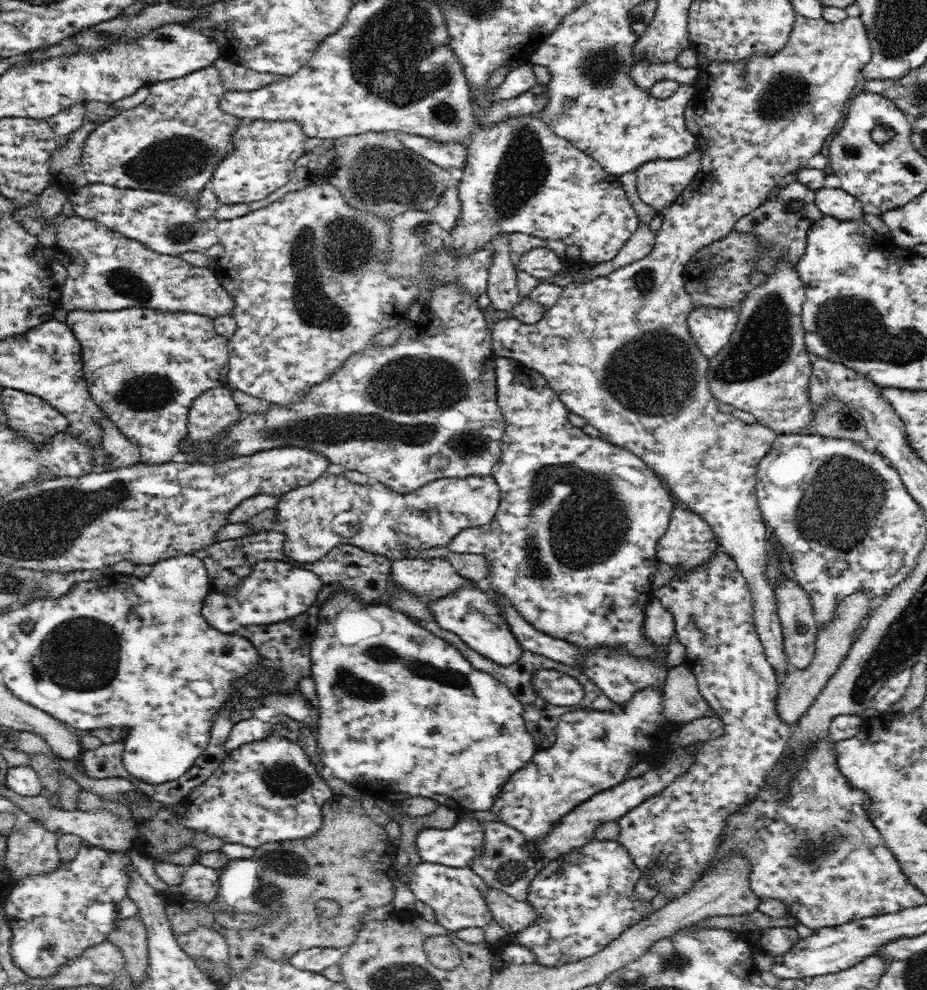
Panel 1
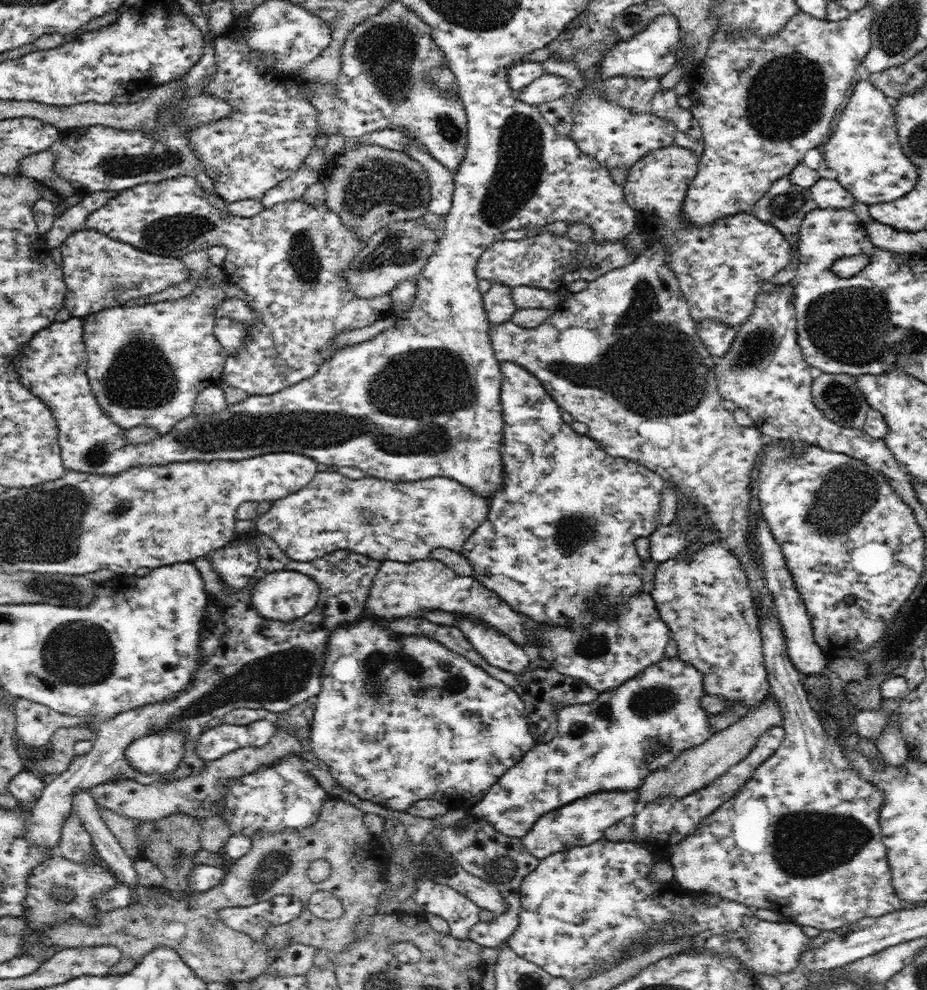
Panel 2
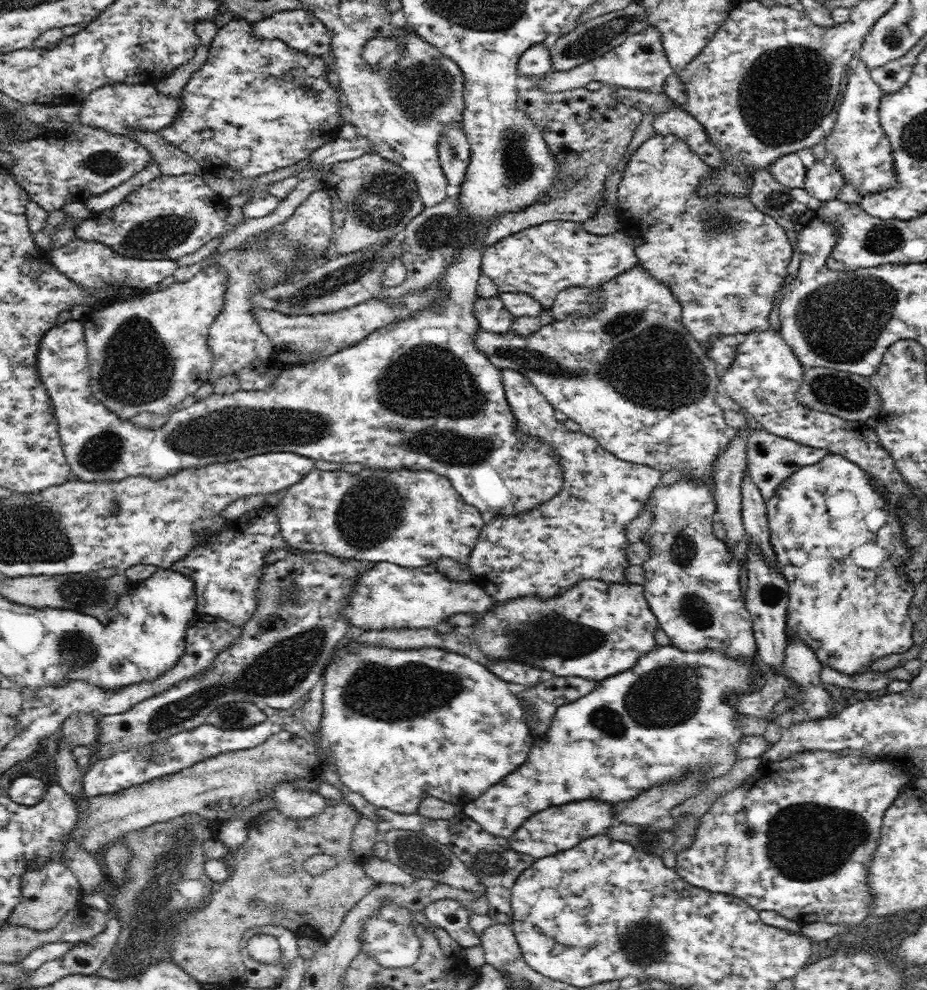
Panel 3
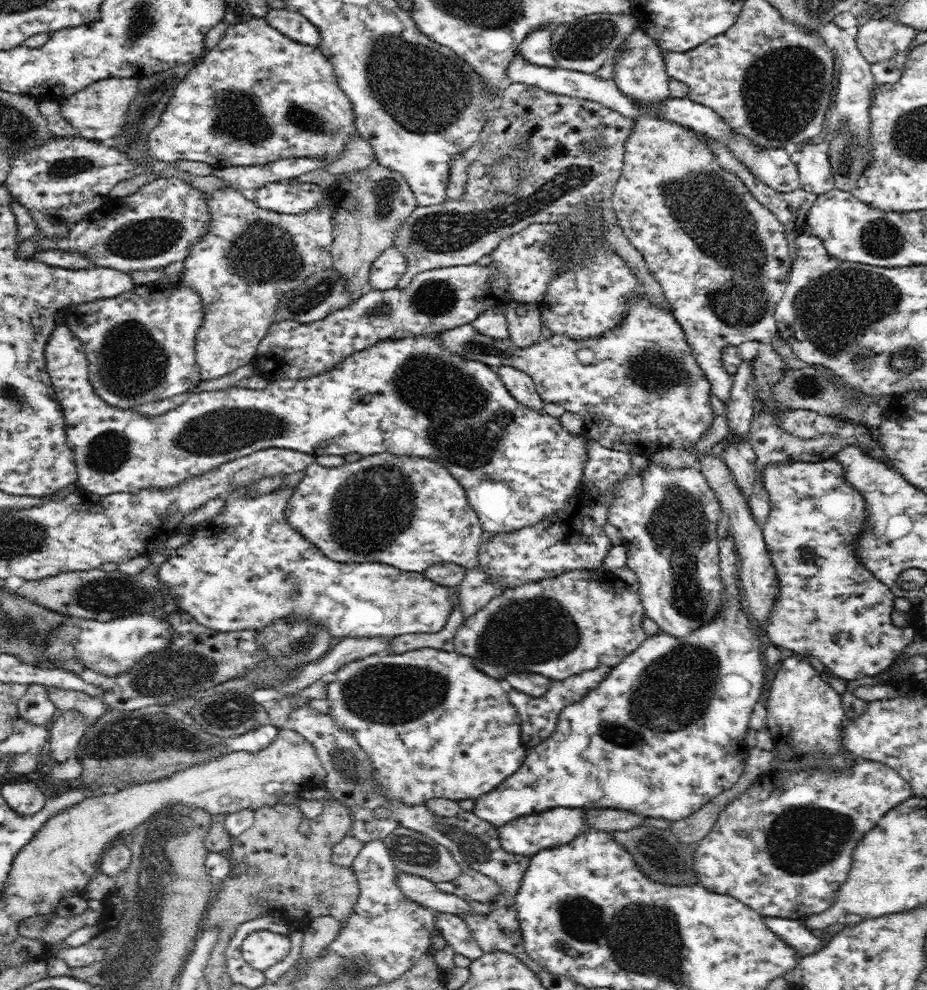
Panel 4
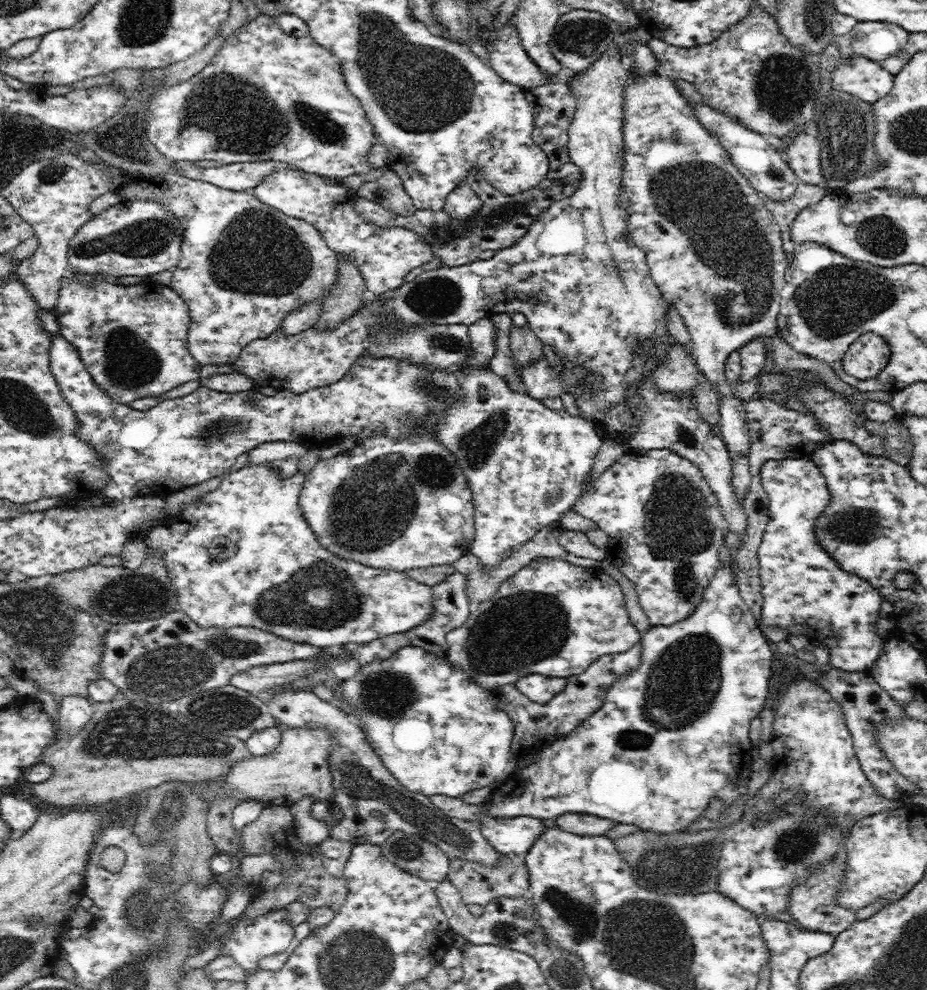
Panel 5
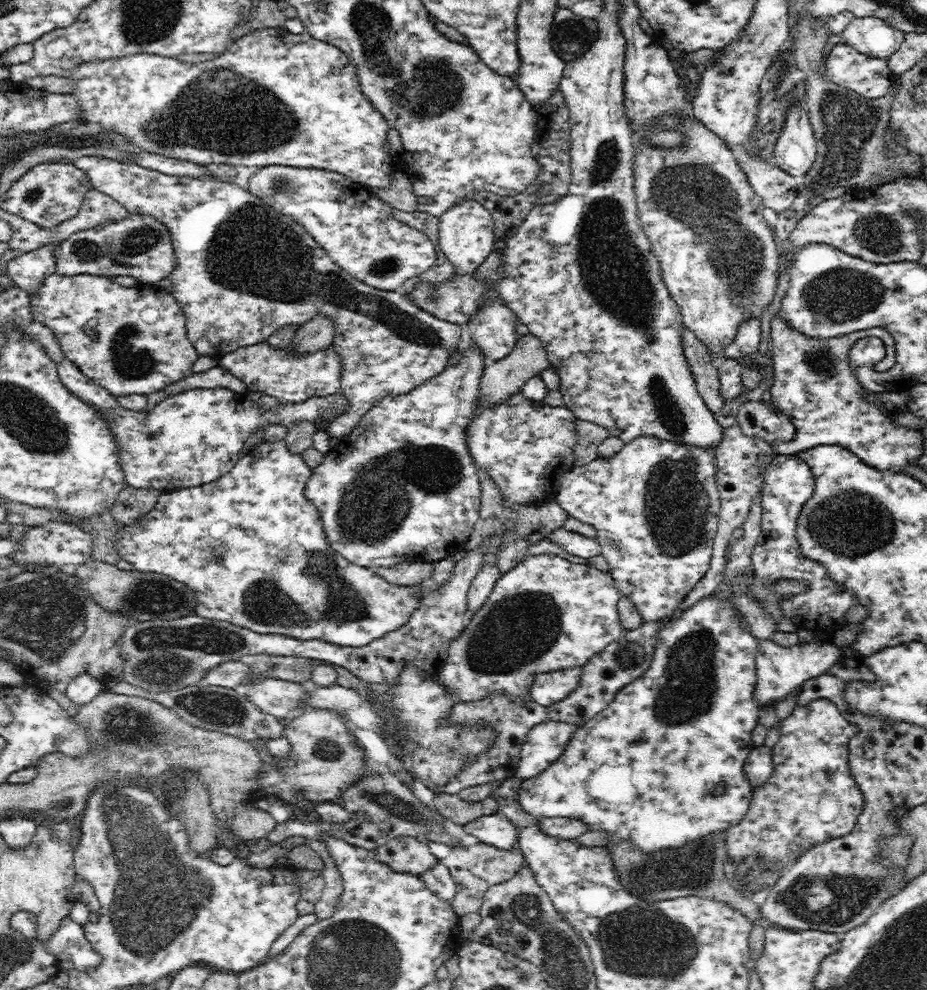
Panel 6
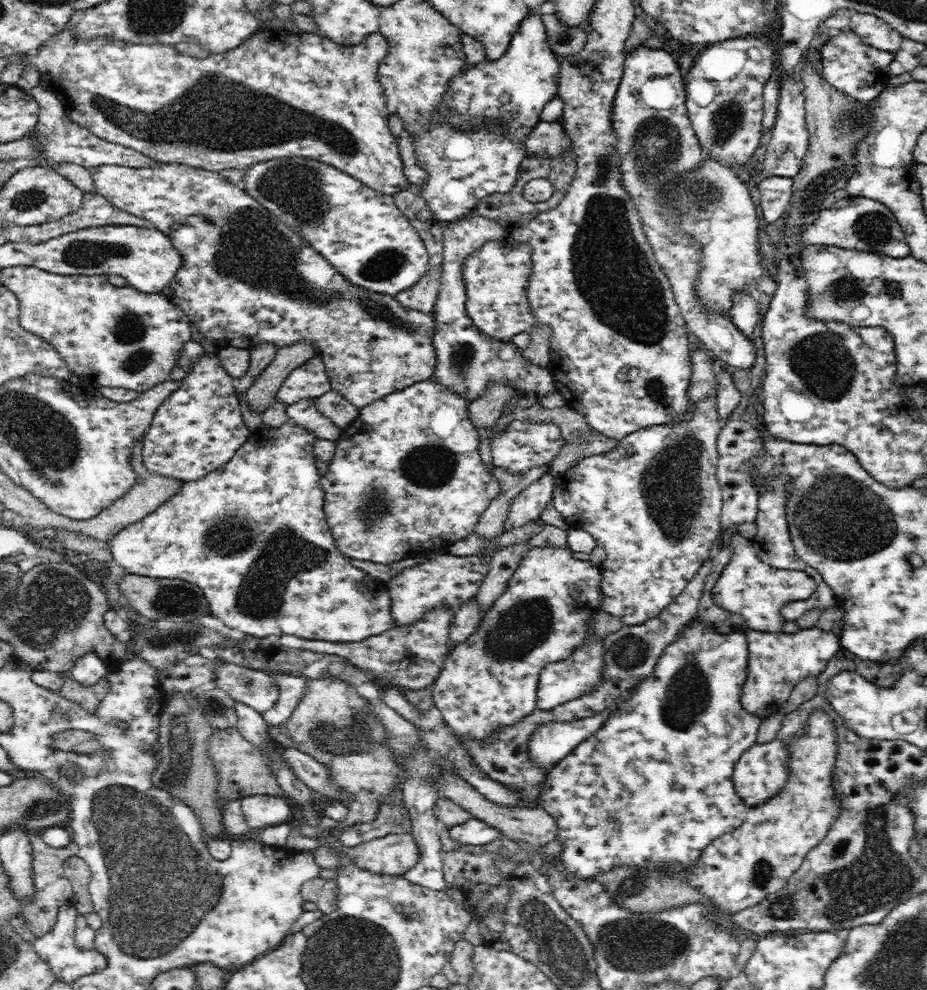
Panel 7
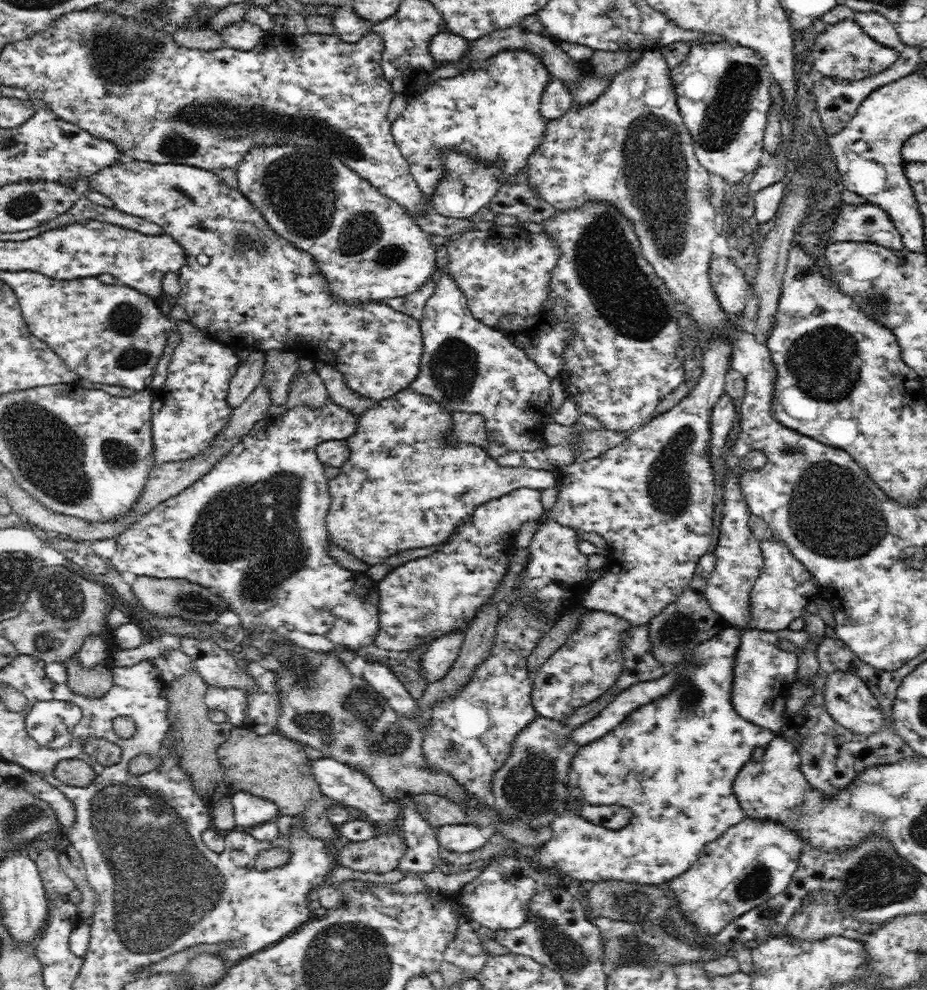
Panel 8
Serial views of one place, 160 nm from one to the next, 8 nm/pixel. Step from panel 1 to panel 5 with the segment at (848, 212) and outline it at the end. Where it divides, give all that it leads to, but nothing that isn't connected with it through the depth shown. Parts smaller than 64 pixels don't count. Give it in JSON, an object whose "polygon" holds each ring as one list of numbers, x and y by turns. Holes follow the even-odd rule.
{"polygon":[[806,131,800,132,785,152,788,153,788,161,786,162,801,183,828,188,826,180,822,176,822,169,820,169,821,147,817,138,807,134]]}

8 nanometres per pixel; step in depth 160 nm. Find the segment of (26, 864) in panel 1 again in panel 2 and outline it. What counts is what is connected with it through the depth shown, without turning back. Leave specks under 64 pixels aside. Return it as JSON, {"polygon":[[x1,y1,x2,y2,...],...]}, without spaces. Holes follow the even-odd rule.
{"polygon":[[260,532,253,538,253,544,259,550,259,567,254,576,249,580,248,586,239,591,226,591,226,587,224,587,224,583,218,577,218,573,212,569,208,557,200,557,192,561,197,566,205,582,209,602,212,605,216,605,223,614,223,622,228,630,222,636,220,645,218,645,214,654,208,657,206,662,199,667,197,674,190,679,188,686,178,696,174,696,174,698,164,702,146,704,140,706,140,708,134,708,134,710,120,712,120,714,116,714,112,718,102,719,94,723,93,727,97,732,97,738,93,742,93,747,86,754,76,756,68,770,54,777,50,783,46,783,41,797,36,800,34,807,30,810,31,815,25,826,25,838,31,844,43,846,44,848,50,848,50,846,58,848,61,839,61,828,65,820,70,816,72,798,74,798,74,794,78,790,89,790,93,786,98,786,114,778,132,779,142,784,151,784,155,781,165,782,184,778,190,776,190,774,200,772,200,770,206,768,207,762,204,759,198,758,198,753,196,753,198,738,206,730,217,728,220,724,224,723,224,716,228,714,228,711,234,710,234,708,248,707,254,710,265,708,270,712,276,713,292,712,292,710,298,710,311,697,316,697,321,691,322,668,330,634,334,630,338,630,340,626,354,624,356,618,360,618,360,615,365,611,365,605,370,595,370,584,372,584,381,562,355,553,350,549,338,549,320,558,310,560,310,562,298,562,298,560,290,558,270,536],[281,570,295,570,299,573,307,574,320,587,321,596,314,610,302,616,302,618,292,620,291,622,264,618,253,609,252,604,251,590,254,584,260,581,265,574],[160,730,170,730,171,732,179,730,185,736,182,762,180,762,180,766,174,772,144,774,126,760,126,747,132,745,132,742,138,741,138,738,144,738,148,734,158,734]]}

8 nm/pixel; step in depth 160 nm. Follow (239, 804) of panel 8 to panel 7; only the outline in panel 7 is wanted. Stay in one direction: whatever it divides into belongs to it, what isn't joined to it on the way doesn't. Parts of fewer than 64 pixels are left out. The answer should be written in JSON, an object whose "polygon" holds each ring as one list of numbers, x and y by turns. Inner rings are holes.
{"polygon":[[255,794,242,798,240,805,250,828,263,829,293,820,290,805,284,797]]}

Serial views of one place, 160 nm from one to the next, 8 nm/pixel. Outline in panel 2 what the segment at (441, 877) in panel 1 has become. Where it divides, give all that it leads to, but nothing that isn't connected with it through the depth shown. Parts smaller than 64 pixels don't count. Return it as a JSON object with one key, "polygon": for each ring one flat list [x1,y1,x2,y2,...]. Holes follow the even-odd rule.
{"polygon":[[430,880,418,881,415,886,413,899,421,910,446,919,451,935,460,940,468,939,471,928,480,920,478,913,481,908,467,896,464,896,464,894,454,890,454,887,446,884,431,882]]}

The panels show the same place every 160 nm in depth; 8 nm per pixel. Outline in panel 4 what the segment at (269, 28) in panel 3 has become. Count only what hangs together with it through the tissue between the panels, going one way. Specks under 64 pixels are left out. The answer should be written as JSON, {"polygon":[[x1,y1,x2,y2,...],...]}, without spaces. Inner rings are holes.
{"polygon":[[285,7,270,9,265,19,278,32,294,39,296,42,306,43,310,46,318,46,320,42,320,31,297,10,290,11]]}

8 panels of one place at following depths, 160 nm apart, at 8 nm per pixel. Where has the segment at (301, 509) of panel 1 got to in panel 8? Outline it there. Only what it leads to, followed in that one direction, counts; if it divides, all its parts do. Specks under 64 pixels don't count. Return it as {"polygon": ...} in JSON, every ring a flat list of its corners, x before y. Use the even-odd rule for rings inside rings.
{"polygon":[[408,387,398,394,394,394,390,398,374,403,366,414,362,413,357,418,356,430,346,439,349,448,349,455,346,462,340,467,340,473,333,479,329,480,329,495,331,504,325,521,327,531,331,542,337,544,340,548,347,550,369,566,384,563,386,558,390,558,392,554,398,554,402,550,410,550,410,548,424,548,433,544,446,542,450,538,450,534,456,530,456,526,460,526,466,518,470,518,470,514,474,512,476,506,484,504,494,498,500,498,505,494,510,494,513,490,528,487,531,489,546,489,555,486,556,474,549,470,534,470,526,466,503,467,497,464,495,458,492,458,485,449,470,443,446,443,448,432,452,428,452,415,450,412,442,409,442,406,436,402,432,402,426,395,419,394,416,390]]}

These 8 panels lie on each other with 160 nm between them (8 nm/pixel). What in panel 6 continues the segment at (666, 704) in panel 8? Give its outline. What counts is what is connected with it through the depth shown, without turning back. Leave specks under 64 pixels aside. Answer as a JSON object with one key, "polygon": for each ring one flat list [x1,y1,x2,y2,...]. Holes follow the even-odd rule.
{"polygon":[[710,595,702,598,688,608,682,616,674,622,660,628,656,641,654,660,650,668,636,678,634,682,627,684,619,690,614,700,599,712,592,720,587,721,578,728,578,732,570,738,564,752,540,774,529,779,523,779,519,788,519,801,522,808,537,819,540,817,566,817,578,819,588,825,588,831,602,830,612,836,612,843,606,849,611,850,620,841,630,840,640,851,656,852,660,849,673,849,685,845,687,842,696,841,697,838,705,837,707,834,726,830,738,824,745,817,753,797,752,785,746,779,744,765,748,754,755,747,752,741,752,732,758,724,758,711,761,707,754,699,754,686,758,682,756,677,756,656,758,652,758,639,756,639,745,626,743,618,735,612,730,602,726,599],[716,784,724,784,724,792,714,795,712,791]]}

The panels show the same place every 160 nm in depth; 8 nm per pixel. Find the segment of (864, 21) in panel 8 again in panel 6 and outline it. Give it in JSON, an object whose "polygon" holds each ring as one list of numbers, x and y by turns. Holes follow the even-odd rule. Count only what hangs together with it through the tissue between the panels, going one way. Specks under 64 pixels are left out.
{"polygon":[[854,17,842,33,843,41,862,54,889,58,902,46,904,33,876,17]]}

